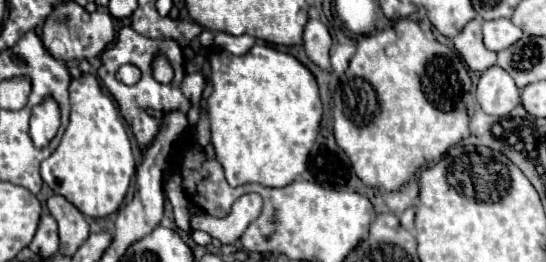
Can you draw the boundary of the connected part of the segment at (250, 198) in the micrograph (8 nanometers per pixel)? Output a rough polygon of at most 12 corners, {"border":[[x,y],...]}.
{"border":[[250,192],[234,202],[226,218],[196,210],[192,228],[222,244],[240,240],[262,210]]}

